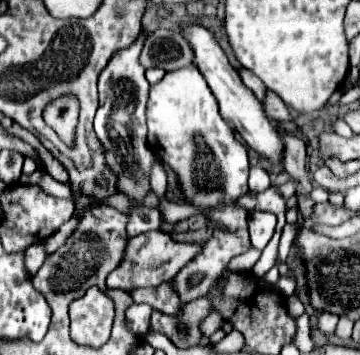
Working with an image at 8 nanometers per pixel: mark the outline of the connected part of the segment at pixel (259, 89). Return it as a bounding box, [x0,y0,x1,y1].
[240,70,266,104]

